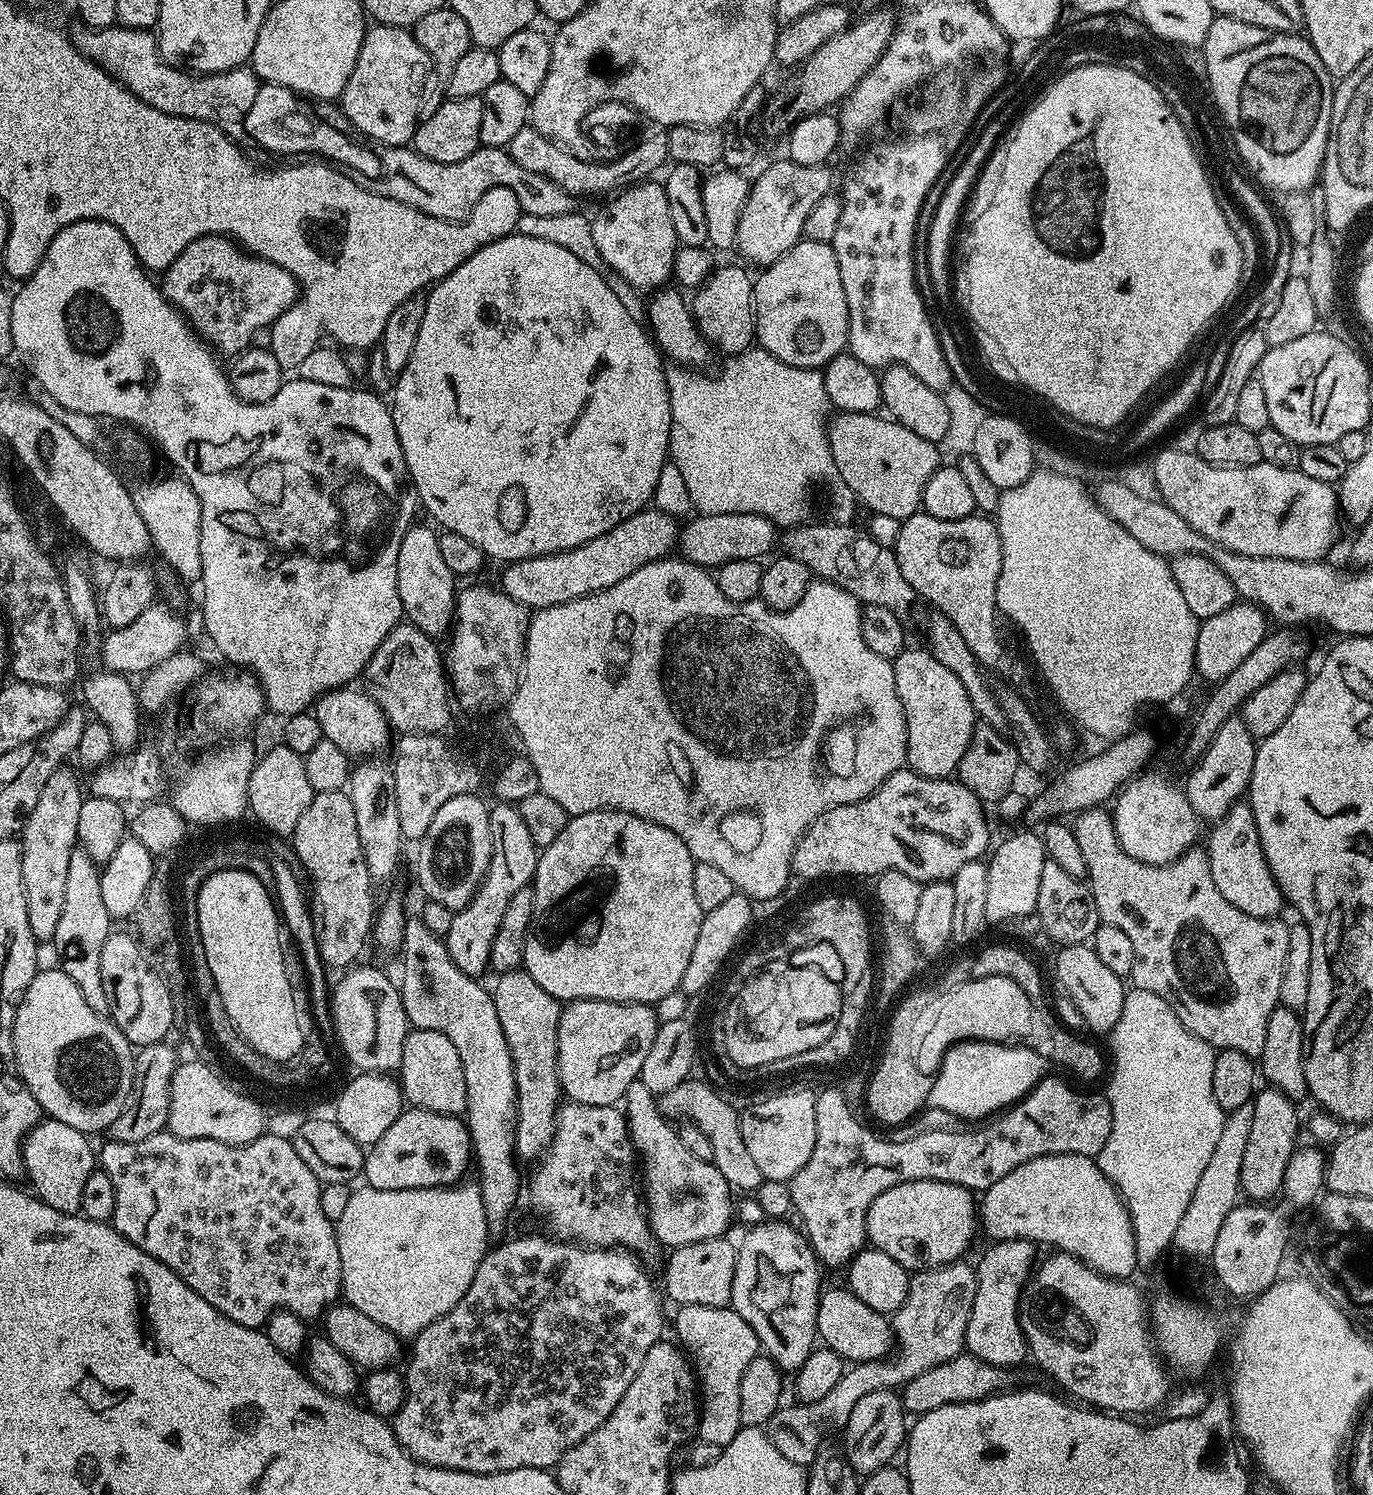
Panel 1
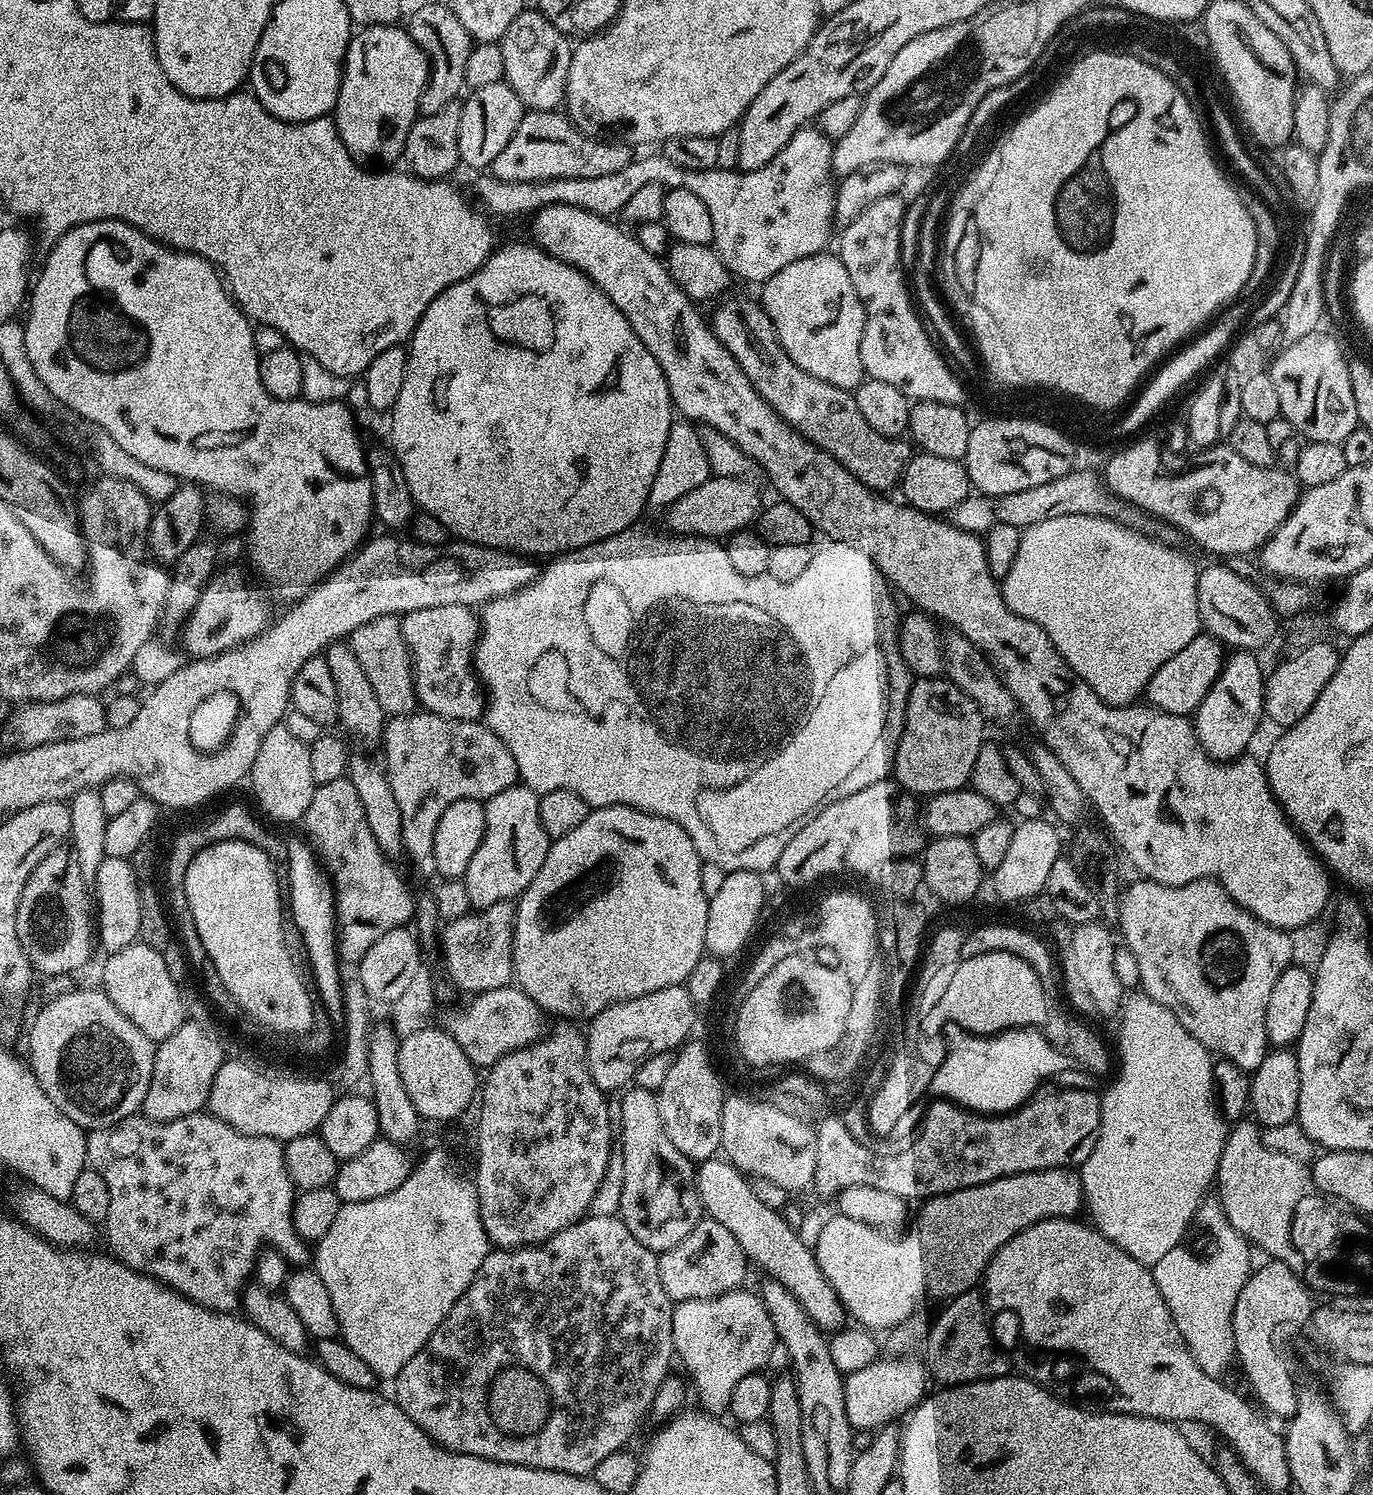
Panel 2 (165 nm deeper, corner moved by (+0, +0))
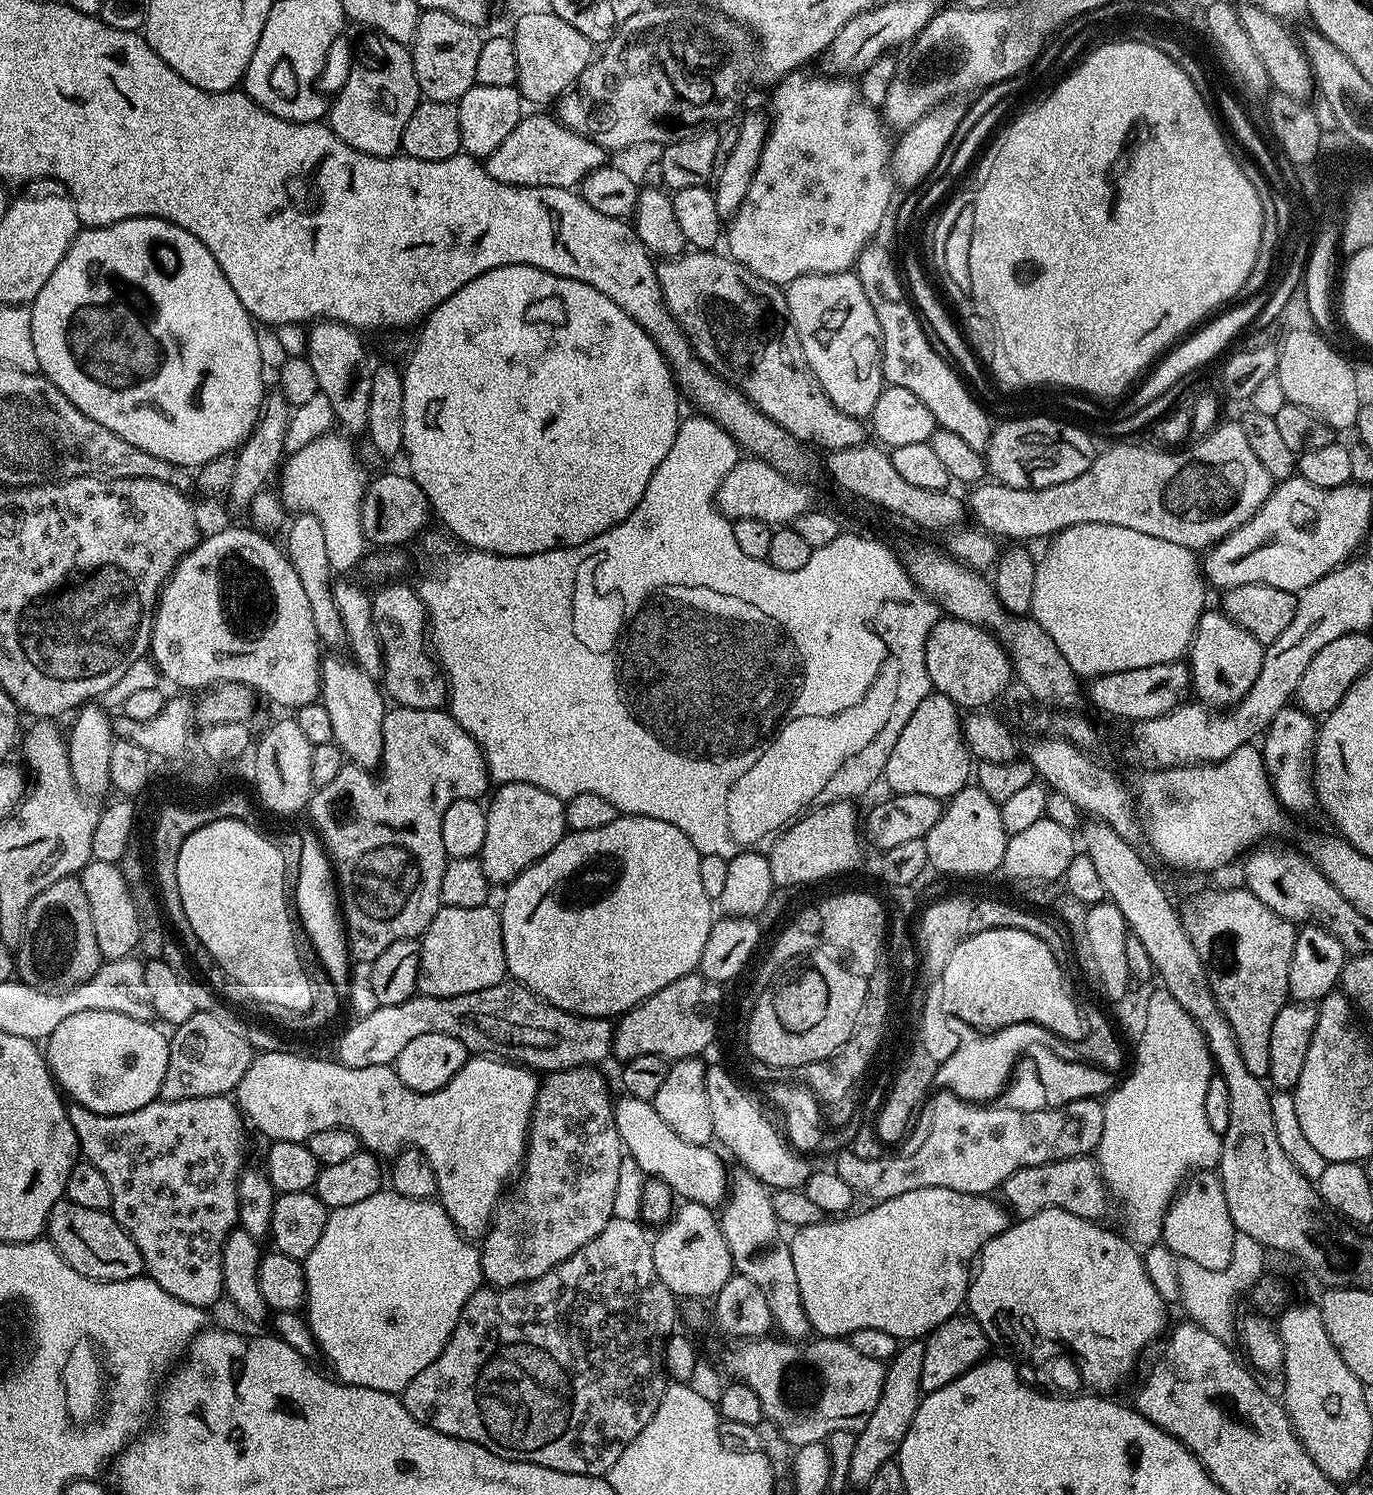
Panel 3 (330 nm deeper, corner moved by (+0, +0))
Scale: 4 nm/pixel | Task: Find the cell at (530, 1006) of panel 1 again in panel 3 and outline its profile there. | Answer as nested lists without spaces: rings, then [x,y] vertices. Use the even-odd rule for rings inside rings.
[[[596,1066],[571,1068],[565,1072],[547,1073],[540,1081],[540,1089],[536,1095],[536,1105],[532,1111],[532,1121],[528,1127],[528,1147],[524,1150],[522,1175],[515,1181],[515,1184],[517,1183],[516,1189],[513,1192],[512,1189],[505,1191],[504,1195],[500,1197],[500,1203],[497,1204],[496,1211],[492,1214],[492,1223],[482,1237],[484,1248],[482,1244],[479,1249],[484,1280],[493,1288],[513,1288],[516,1284],[529,1284],[532,1280],[542,1278],[542,1274],[546,1274],[554,1266],[566,1262],[566,1258],[570,1258],[570,1254],[582,1250],[582,1246],[586,1246],[586,1242],[590,1242],[590,1238],[602,1234],[606,1222],[610,1222],[614,1218],[612,1212],[614,1210],[614,1194],[618,1183],[618,1168],[626,1153],[616,1125],[614,1096],[608,1093],[608,1084],[604,1081],[604,1076],[600,1071],[601,1069]]]

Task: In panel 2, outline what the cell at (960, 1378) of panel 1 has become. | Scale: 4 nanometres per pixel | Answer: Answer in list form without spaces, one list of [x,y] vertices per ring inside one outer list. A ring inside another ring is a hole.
[[[878,1358],[870,1366],[862,1366],[862,1370],[854,1370],[844,1376],[844,1397],[846,1398],[846,1414],[853,1429],[879,1430],[886,1424],[907,1417],[912,1409],[929,1395],[928,1380],[930,1373],[925,1361],[920,1360],[884,1360]]]

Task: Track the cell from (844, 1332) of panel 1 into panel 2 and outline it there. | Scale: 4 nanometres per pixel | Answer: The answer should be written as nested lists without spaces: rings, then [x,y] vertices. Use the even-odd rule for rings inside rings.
[[[713,1158],[703,1161],[695,1169],[695,1185],[703,1211],[711,1219],[722,1222],[722,1226],[726,1226],[726,1230],[738,1238],[738,1246],[742,1246],[745,1256],[755,1267],[757,1264],[764,1274],[782,1282],[782,1286],[786,1286],[786,1290],[798,1298],[808,1317],[820,1327],[821,1332],[831,1334],[845,1327],[844,1304],[834,1286],[830,1286],[826,1274],[822,1274],[809,1241],[807,1244],[799,1231],[791,1229],[780,1212],[770,1210],[770,1206],[754,1198],[754,1190],[745,1173],[727,1159]]]

